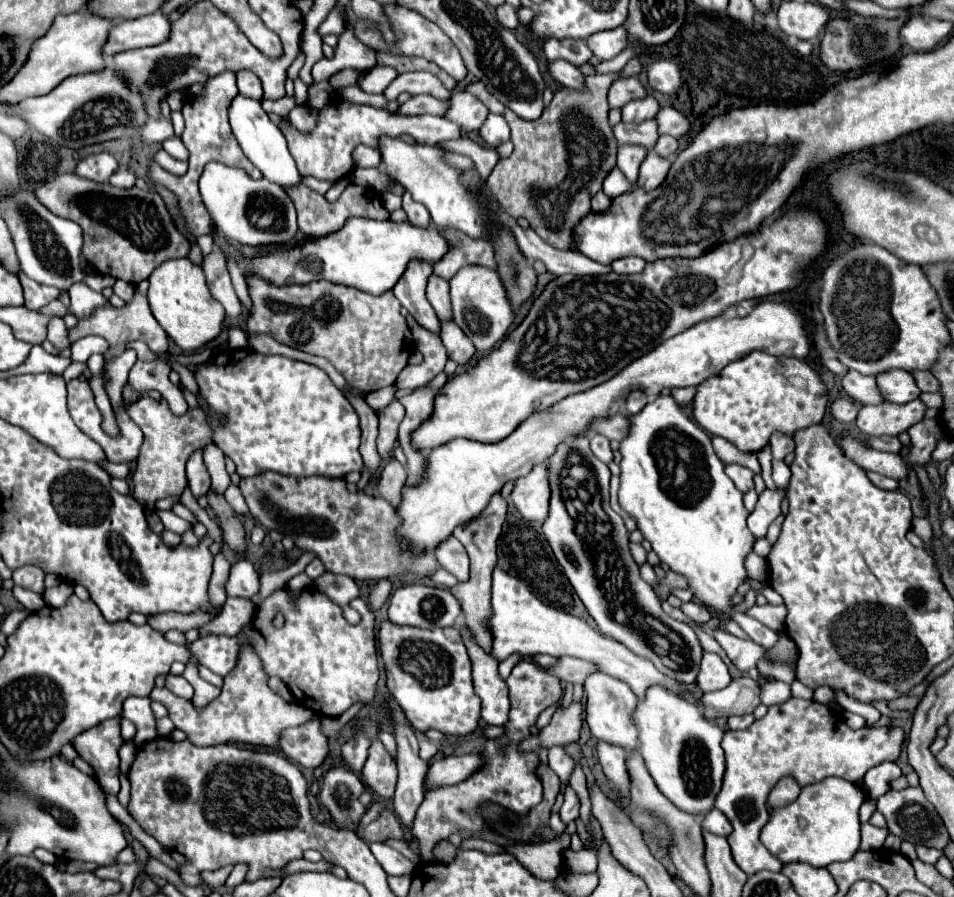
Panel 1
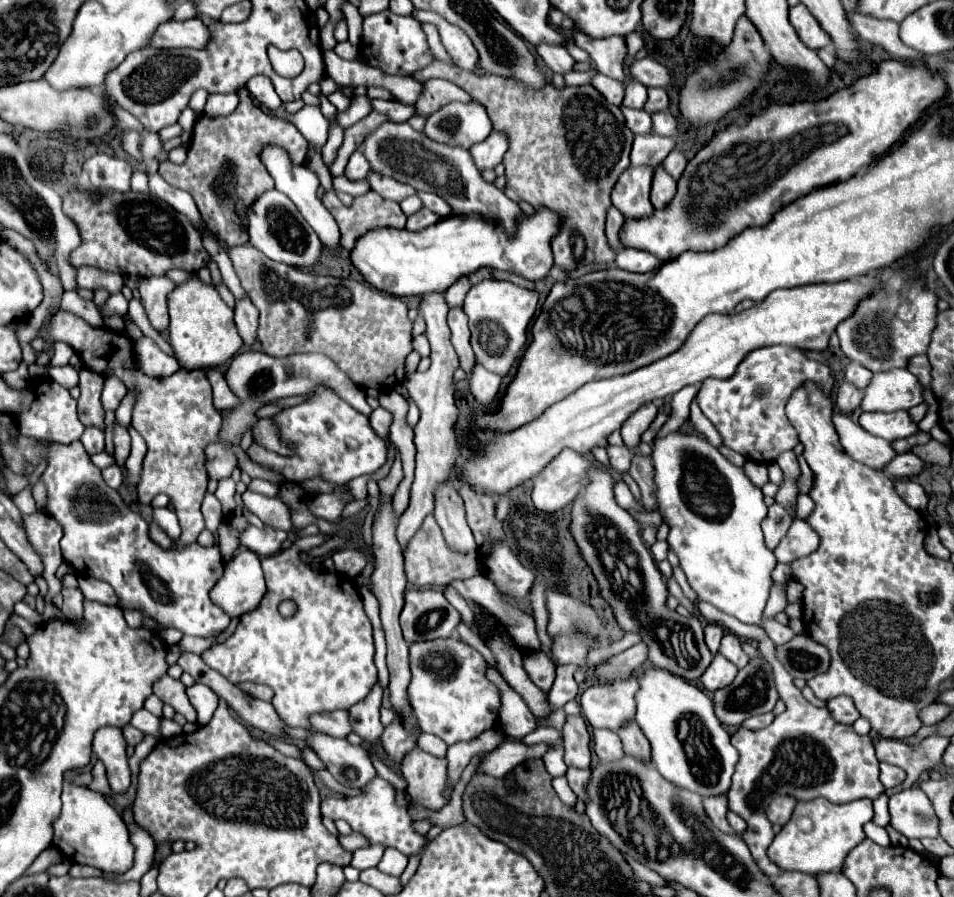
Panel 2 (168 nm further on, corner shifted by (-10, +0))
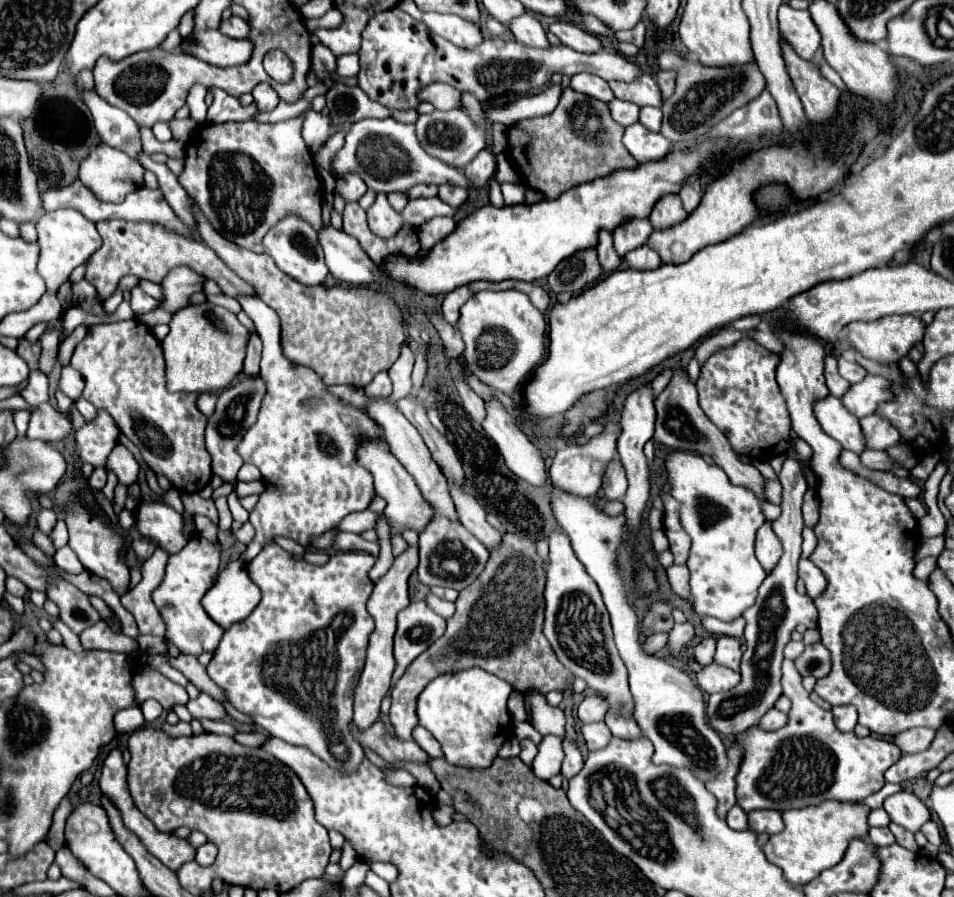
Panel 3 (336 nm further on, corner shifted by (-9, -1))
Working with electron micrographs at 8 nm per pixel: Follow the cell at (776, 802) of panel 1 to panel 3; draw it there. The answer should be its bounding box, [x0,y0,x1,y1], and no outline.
[748,809,784,833]

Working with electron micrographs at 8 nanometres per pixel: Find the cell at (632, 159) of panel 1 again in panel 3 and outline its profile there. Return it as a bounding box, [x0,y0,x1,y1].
[624,123,672,163]

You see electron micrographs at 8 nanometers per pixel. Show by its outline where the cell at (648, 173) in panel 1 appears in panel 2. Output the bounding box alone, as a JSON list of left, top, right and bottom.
[651,166,677,210]

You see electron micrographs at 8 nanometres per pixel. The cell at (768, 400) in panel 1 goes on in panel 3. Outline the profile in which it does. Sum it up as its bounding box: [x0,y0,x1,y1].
[696,337,794,459]

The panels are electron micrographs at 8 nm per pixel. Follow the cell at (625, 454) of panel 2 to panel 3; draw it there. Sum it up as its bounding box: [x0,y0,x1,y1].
[602,459,626,499]

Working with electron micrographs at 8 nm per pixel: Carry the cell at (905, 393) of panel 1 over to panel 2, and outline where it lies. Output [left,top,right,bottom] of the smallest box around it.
[861,368,923,412]

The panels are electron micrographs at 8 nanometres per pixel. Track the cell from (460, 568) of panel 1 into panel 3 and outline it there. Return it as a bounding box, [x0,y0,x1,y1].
[366,399,458,521]

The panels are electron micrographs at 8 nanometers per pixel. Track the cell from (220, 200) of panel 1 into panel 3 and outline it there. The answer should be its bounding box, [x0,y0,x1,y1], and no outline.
[262,215,328,285]

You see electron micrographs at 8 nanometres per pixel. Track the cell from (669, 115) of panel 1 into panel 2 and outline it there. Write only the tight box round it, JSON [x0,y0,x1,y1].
[651,112,679,136]

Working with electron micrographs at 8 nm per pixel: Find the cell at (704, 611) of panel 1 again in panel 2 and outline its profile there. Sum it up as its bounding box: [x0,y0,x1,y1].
[705,624,723,656]

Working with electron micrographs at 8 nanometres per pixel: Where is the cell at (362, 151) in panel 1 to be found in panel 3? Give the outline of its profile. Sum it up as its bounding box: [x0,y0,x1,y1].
[336,173,366,201]

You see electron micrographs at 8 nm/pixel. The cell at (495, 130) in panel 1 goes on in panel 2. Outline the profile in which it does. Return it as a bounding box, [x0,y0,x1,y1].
[469,132,507,170]

